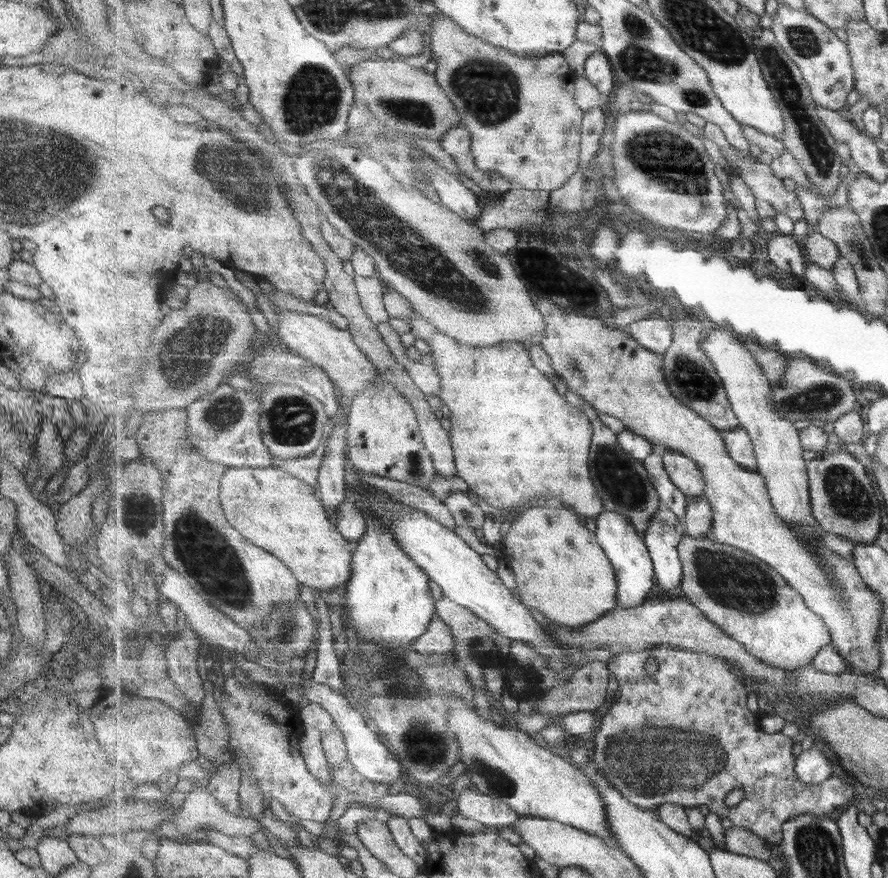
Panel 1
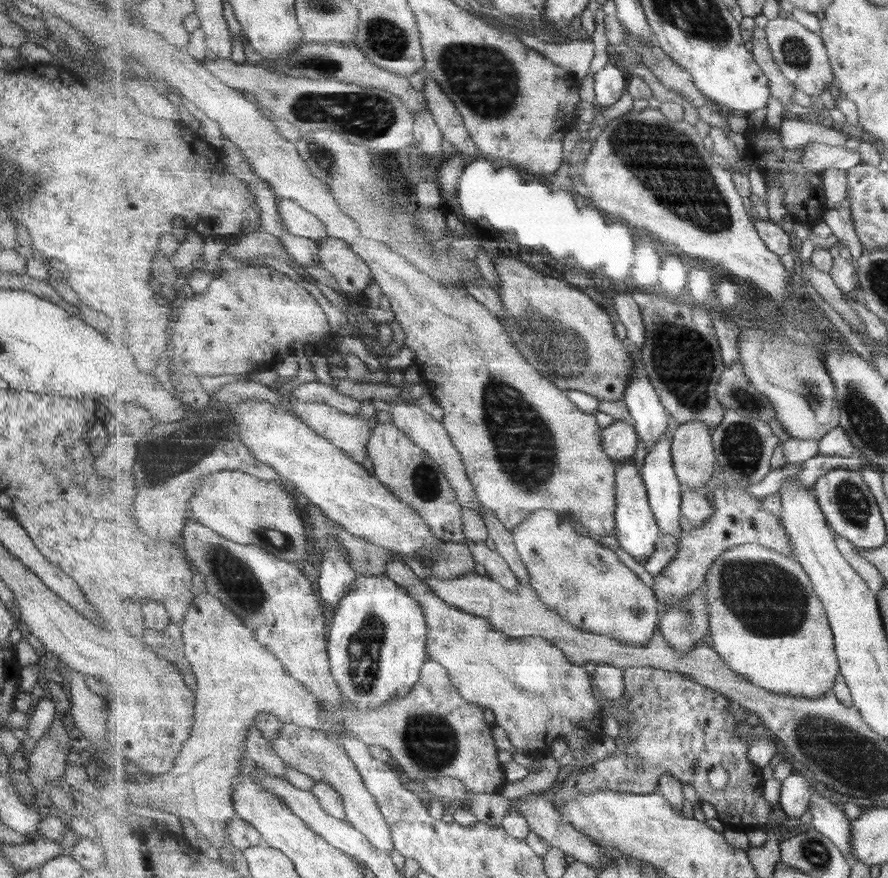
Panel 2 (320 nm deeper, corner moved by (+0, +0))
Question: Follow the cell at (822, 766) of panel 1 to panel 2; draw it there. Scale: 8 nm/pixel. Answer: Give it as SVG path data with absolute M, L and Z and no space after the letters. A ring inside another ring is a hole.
M798 771L782 781L779 803L789 819L799 819L810 808L810 800L818 785L809 782Z

